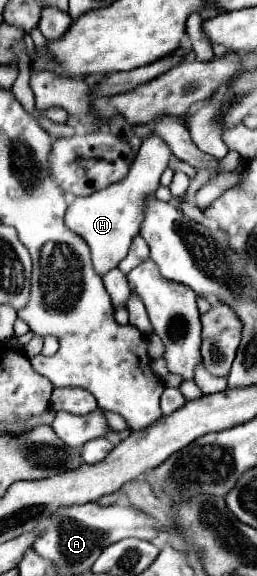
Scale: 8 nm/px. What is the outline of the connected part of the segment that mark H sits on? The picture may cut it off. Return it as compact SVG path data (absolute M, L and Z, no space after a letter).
M151 131L143 139L141 149L131 165L127 179L123 179L111 187L105 187L103 191L95 191L87 197L75 197L75 201L69 205L65 223L73 233L81 235L87 241L87 245L91 249L93 267L99 275L105 275L111 269L115 269L119 265L119 261L127 255L131 239L135 235L139 235L139 231L141 231L147 199L151 199L155 195L155 191L159 187L159 177L167 169L171 157L173 155L171 155L171 149L167 147L167 143L155 131Z

